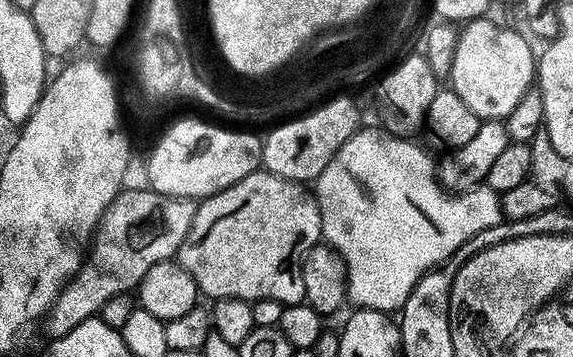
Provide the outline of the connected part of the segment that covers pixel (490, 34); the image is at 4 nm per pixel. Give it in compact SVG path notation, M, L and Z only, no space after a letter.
M485 16L461 27L448 82L478 118L505 120L508 112L512 112L512 108L526 97L535 81L536 54L530 51L529 44L516 31L489 20Z

